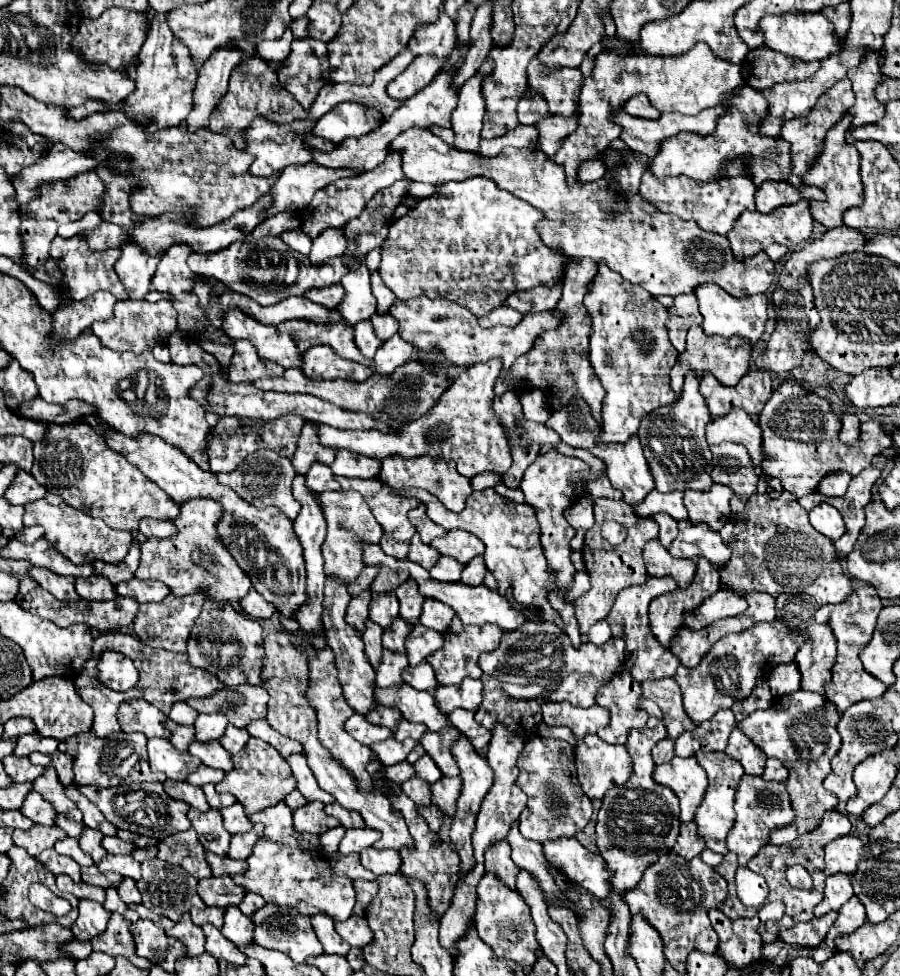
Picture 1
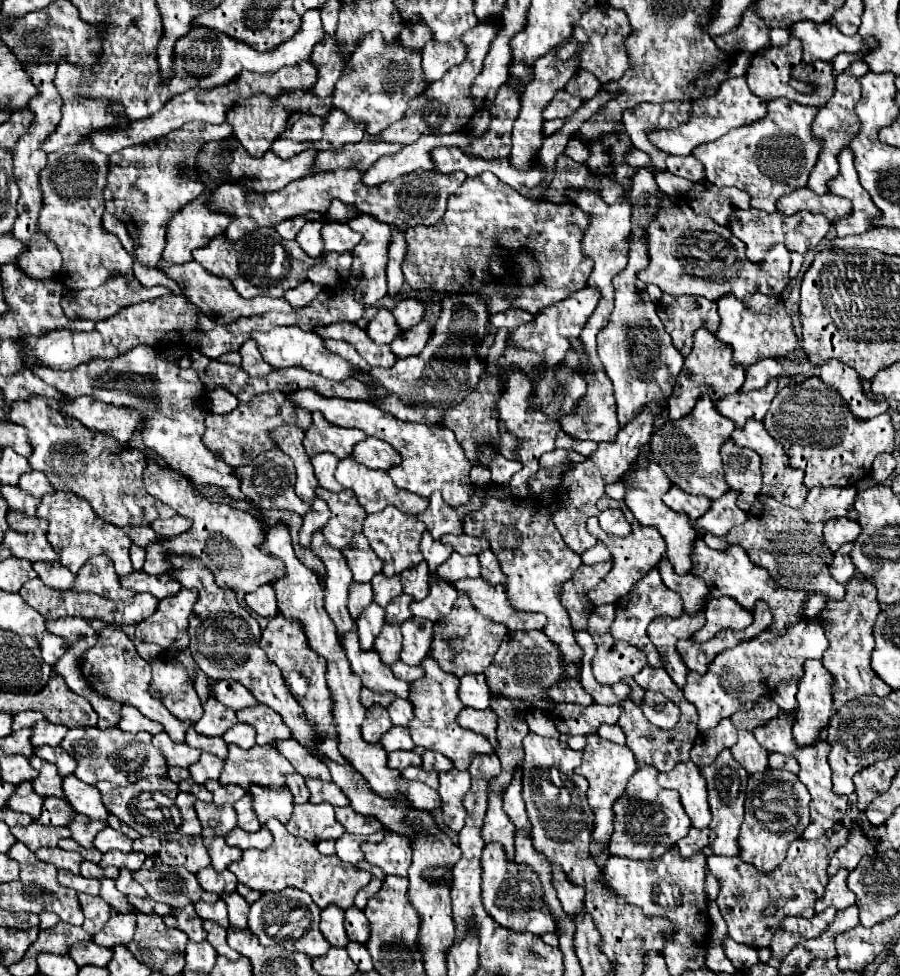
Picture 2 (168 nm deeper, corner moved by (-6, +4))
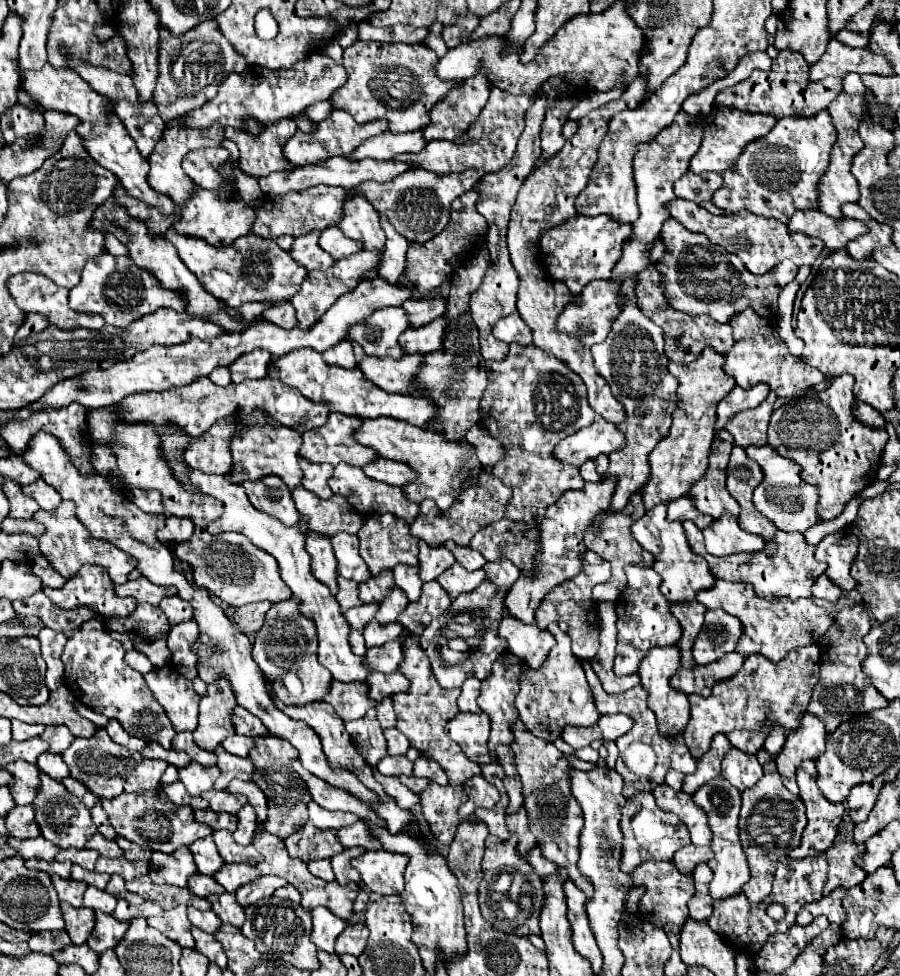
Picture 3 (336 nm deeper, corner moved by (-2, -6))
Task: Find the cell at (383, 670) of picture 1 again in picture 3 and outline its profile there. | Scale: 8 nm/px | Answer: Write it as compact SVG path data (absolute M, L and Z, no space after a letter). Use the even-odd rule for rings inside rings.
M372 619L372 621L364 627L366 647L374 647L374 645L382 645L382 643L386 643L386 641L394 641L402 631L404 631L404 627L402 627L400 623L380 625L376 619Z

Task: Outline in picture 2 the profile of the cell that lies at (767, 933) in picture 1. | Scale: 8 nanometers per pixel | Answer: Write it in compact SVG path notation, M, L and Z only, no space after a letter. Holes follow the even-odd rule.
M838 821L820 839L814 839L814 841L796 839L790 843L788 855L782 861L782 865L778 865L778 869L770 873L758 871L754 865L744 863L740 857L718 857L718 855L708 857L708 869L720 883L720 893L716 897L716 903L720 907L724 921L728 923L728 935L738 943L762 949L770 945L774 931L784 915L814 917L814 903L818 901L818 897L822 897L828 885L826 867L834 851L846 843L848 835L850 835L850 827ZM772 901L780 909L774 917L764 917L762 911Z

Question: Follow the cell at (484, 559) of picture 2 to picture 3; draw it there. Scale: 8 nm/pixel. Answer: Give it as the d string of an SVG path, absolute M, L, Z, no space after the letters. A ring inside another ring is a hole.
M498 559L494 563L486 563L484 571L488 581L498 583L498 587L506 587L506 589L510 589L520 575L520 569L510 559Z

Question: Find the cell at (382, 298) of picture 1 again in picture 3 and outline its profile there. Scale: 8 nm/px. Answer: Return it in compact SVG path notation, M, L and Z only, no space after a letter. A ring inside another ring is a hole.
M380 215L380 225L386 233L386 243L384 243L384 253L382 253L382 263L380 263L380 275L390 281L400 281L404 267L406 267L406 249L408 249L408 239L402 237L390 221Z

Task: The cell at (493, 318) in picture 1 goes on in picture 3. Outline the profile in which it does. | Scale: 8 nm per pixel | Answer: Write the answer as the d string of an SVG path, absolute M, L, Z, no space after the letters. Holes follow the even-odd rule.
M518 311L510 313L508 317L500 319L494 325L494 337L502 339L506 343L522 343L522 345L530 345L532 343L532 331L530 327L526 327L526 323L522 323L522 317L518 315Z

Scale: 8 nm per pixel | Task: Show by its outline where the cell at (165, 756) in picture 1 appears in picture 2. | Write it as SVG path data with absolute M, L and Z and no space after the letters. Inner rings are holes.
M166 731L154 735L154 747L158 747L162 751L162 755L166 757L166 765L168 767L190 767L192 763L196 763L200 759L200 751L188 747L186 743L174 743Z

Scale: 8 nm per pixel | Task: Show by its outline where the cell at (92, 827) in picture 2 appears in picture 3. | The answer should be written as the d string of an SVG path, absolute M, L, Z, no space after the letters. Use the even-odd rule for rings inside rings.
M40 773L38 795L36 795L32 805L34 805L34 811L36 811L36 823L40 827L40 835L44 839L52 841L54 845L58 845L60 849L68 849L68 847L84 849L86 841L96 831L96 825L90 817L90 811L84 807L84 803L76 795L72 795L60 781L54 781L44 773Z

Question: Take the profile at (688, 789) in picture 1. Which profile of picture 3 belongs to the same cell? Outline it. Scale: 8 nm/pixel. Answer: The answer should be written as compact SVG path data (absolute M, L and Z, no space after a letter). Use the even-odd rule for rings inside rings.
M662 783L654 789L654 797L656 797L656 805L662 811L670 811L678 815L678 819L688 827L690 839L694 845L710 845L712 831L708 827L706 813L698 809L698 805L692 801L688 793L674 791L672 787Z

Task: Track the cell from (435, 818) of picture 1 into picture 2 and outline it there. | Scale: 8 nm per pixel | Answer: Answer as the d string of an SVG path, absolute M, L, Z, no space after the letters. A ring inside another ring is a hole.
M402 781L402 791L406 793L408 801L416 809L422 809L422 811L440 809L440 795L434 789L426 787L426 785L420 785L418 781Z

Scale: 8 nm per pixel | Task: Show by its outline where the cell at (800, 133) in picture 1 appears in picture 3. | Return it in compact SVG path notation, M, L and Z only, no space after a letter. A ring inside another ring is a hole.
M846 75L842 93L828 107L828 111L832 115L832 123L838 131L838 141L836 141L836 145L832 149L832 155L830 155L830 167L828 167L828 171L826 171L826 175L822 177L822 183L820 183L820 195L822 195L820 211L834 217L834 219L844 219L842 205L844 203L858 203L858 197L860 197L858 181L850 173L850 165L852 165L854 155L864 147L864 143L858 135L858 125L860 125L862 115L864 115L864 99L862 99L860 91L866 91L866 87L860 81L860 75Z

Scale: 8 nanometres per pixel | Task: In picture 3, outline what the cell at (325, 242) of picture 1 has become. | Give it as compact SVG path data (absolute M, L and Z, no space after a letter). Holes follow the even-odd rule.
M328 227L326 231L322 231L322 235L320 235L320 247L324 251L328 251L336 261L364 249L362 243L352 241L346 235L342 235L342 231L338 227Z

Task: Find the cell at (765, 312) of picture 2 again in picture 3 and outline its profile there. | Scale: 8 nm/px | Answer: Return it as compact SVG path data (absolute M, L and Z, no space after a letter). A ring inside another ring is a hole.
M742 311L742 315L736 315L732 319L732 329L734 329L734 347L726 355L724 361L724 373L736 379L736 385L742 389L750 389L758 383L766 383L778 397L790 397L796 391L810 389L818 383L822 383L826 377L820 371L814 371L814 367L806 365L802 359L796 359L788 353L786 343L778 337L776 327L760 317L756 311Z

